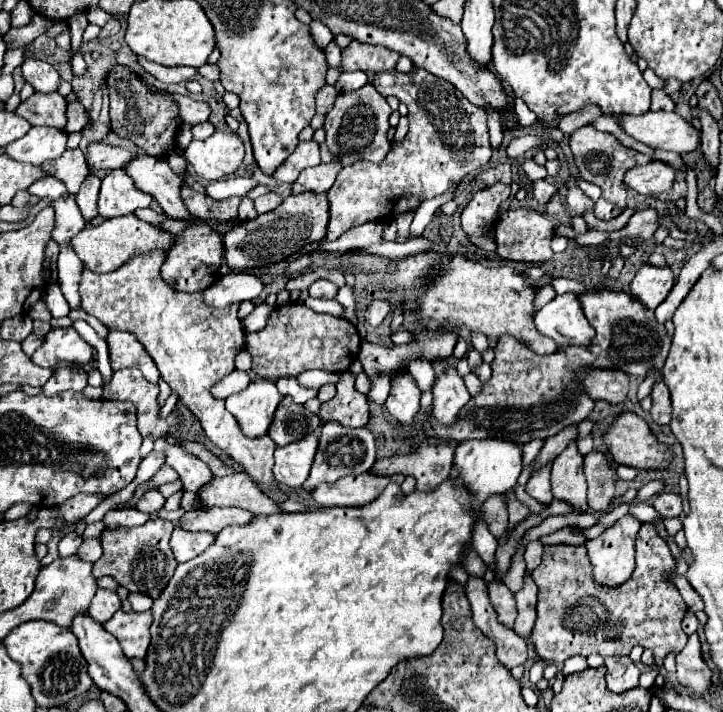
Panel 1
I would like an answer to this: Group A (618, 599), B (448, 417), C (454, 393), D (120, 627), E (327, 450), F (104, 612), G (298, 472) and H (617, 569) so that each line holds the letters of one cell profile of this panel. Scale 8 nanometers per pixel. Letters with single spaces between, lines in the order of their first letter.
A
B C
D
E
F
G
H

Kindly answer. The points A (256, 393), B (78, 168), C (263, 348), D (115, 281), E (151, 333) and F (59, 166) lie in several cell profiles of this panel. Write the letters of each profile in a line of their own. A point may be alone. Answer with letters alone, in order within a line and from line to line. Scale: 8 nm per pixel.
A
B F
C
D E

